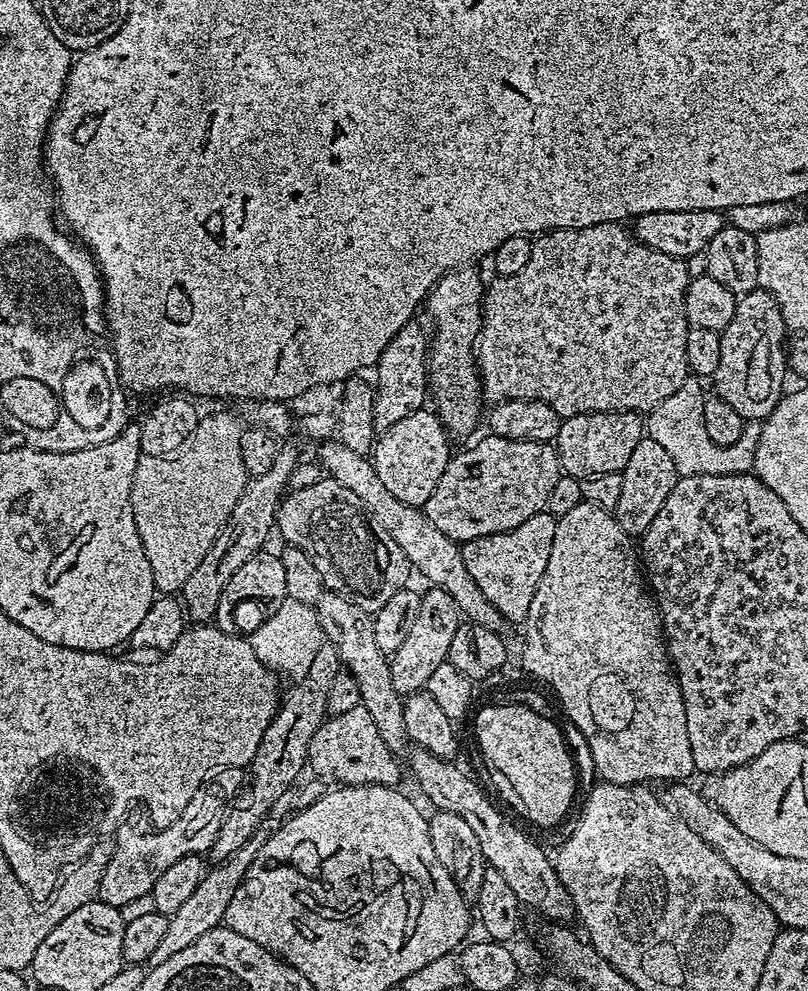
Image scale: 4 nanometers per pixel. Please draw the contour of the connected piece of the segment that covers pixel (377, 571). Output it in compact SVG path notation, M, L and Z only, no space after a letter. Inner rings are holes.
M334 479L314 482L314 486L306 486L306 490L289 491L281 500L280 509L276 511L276 528L278 536L280 532L281 538L285 540L285 545L302 549L311 555L321 569L329 573L336 572L337 578L349 588L345 589L356 604L370 613L374 614L382 606L386 606L387 600L409 583L410 565L401 546L394 542L386 528L374 518L362 498L358 498L354 491L348 490Z

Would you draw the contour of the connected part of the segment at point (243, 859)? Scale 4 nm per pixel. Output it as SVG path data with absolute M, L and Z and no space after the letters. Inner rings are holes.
M261 826L234 854L213 863L205 871L202 882L198 882L198 886L194 889L194 894L190 894L189 900L180 909L174 910L172 916L168 917L166 934L162 938L162 943L155 948L154 954L150 954L148 959L147 967L149 969L162 966L162 962L167 962L173 954L178 954L182 950L186 950L186 946L198 942L198 938L202 938L202 934L224 924L226 906L230 906L230 898L234 898L234 890L238 890L238 886L244 880L246 870L250 870L250 862L254 862L258 850L262 850L262 846L268 841L269 835L269 829Z

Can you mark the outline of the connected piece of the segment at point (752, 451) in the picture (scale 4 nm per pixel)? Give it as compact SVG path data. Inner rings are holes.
M689 378L670 394L658 406L654 406L646 416L646 432L651 440L658 442L670 454L676 467L677 477L697 476L698 474L718 474L719 476L738 476L753 471L756 459L756 447L760 437L759 427L748 422L744 425L744 433L734 446L717 446L710 442L706 435L706 422L702 419L702 410L706 399L706 391L699 379Z

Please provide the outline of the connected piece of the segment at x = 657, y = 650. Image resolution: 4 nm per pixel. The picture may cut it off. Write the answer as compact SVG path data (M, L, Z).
M582 502L582 503L581 503L581 504L579 504L579 505L578 505L578 506L574 506L574 510L570 510L570 511L569 511L569 512L568 512L568 513L566 513L566 514L562 514L562 515L561 515L561 516L559 516L559 518L558 518L558 519L557 519L557 521L556 521L556 529L555 529L555 530L554 530L554 546L550 546L550 562L546 562L546 574L542 574L542 582L538 582L538 590L534 590L534 602L530 602L530 614L529 614L529 615L528 615L528 619L527 619L527 621L526 621L526 627L528 627L528 629L526 629L526 630L525 630L525 632L524 632L524 660L523 660L523 659L522 659L522 667L523 667L523 671L524 671L524 672L525 672L525 673L527 673L527 675L528 675L528 676L530 676L530 675L532 675L532 676L533 676L533 678L534 678L534 679L536 679L536 680L541 680L541 682L542 682L542 683L544 683L544 684L549 684L549 686L550 686L550 687L552 687L552 688L553 688L553 690L554 690L554 691L556 691L556 696L557 696L557 697L556 697L556 696L555 696L555 699L556 699L556 700L557 700L557 701L558 701L558 704L559 704L559 707L560 707L560 708L561 708L561 709L562 709L562 712L565 712L565 714L566 714L566 715L568 715L568 716L569 716L569 718L570 718L570 719L572 719L572 724L573 724L573 726L574 726L574 727L576 727L576 728L577 728L577 730L578 730L578 731L580 731L580 732L581 732L581 734L582 734L582 735L584 735L584 740L585 740L585 742L586 742L586 743L588 743L588 752L589 752L589 754L590 754L590 755L592 755L592 764L593 764L593 766L594 766L594 767L596 767L596 772L597 772L597 774L598 774L598 775L600 775L600 776L597 776L597 777L599 777L599 779L600 779L600 780L601 780L601 781L603 781L603 783L606 783L606 784L634 784L634 785L637 785L637 786L640 786L640 785L643 785L643 784L644 784L644 783L645 783L645 782L652 782L652 781L648 781L648 780L668 780L668 781L667 781L667 782L684 782L684 781L687 781L687 780L688 780L688 779L689 779L689 778L688 778L688 777L687 777L687 776L688 776L688 775L690 775L690 774L691 774L691 775L693 775L693 773L695 773L695 772L696 772L696 767L695 767L695 766L694 766L694 754L690 754L690 734L686 734L686 706L685 706L685 705L684 705L684 703L683 703L683 702L682 702L682 690L681 690L681 689L680 689L680 683L679 683L679 682L677 682L677 680L676 680L676 674L675 674L675 671L674 671L674 669L673 669L673 667L672 667L672 661L671 661L671 659L670 659L670 657L669 657L669 655L668 655L668 642L667 642L667 640L665 640L665 638L664 638L664 623L663 623L663 622L662 622L662 618L661 618L661 617L660 617L660 608L659 608L659 607L658 607L658 606L657 606L657 605L656 605L656 602L655 602L655 599L653 599L653 597L652 597L652 596L651 596L651 595L650 595L650 592L649 592L649 589L648 589L648 588L647 588L647 587L646 587L646 576L645 576L645 573L644 573L644 572L643 572L643 571L642 571L642 564L641 564L641 561L640 561L640 560L639 560L639 559L638 559L638 548L637 548L637 545L636 545L636 544L635 544L635 543L634 543L634 540L633 540L633 537L630 537L630 536L628 536L628 535L626 535L626 534L625 534L625 532L624 532L624 531L623 531L623 530L622 530L622 526L618 526L618 522L617 522L617 521L616 521L616 517L615 517L615 515L613 515L613 513L612 513L612 512L611 512L611 511L609 511L609 509L606 509L606 508L603 508L603 507L602 507L602 506L598 506L598 505L597 505L597 504L589 504L589 503L587 503L587 502Z

